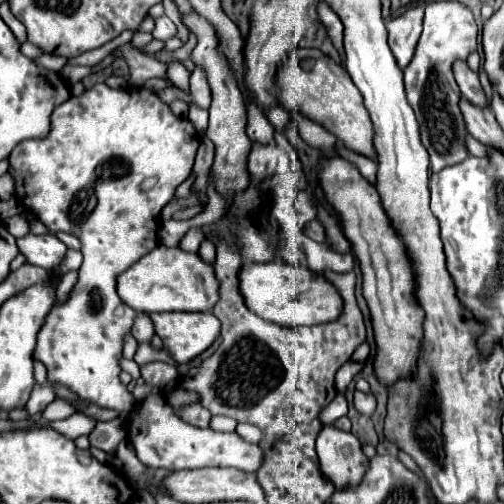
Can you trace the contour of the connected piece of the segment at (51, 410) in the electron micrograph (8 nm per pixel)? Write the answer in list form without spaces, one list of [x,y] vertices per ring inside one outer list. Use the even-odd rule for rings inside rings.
[[[57,399],[57,401],[53,401],[53,403],[45,409],[43,417],[49,419],[49,421],[57,421],[57,419],[67,419],[67,417],[71,417],[73,413],[75,413],[73,405],[69,405],[69,403],[63,401],[63,399]]]

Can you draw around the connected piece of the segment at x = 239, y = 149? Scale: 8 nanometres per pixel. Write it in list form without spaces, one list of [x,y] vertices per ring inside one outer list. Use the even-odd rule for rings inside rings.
[[[197,13],[183,15],[183,21],[189,27],[189,31],[193,31],[197,35],[197,47],[193,49],[191,59],[195,65],[201,65],[207,71],[209,85],[213,91],[213,103],[209,107],[209,129],[205,135],[215,143],[215,163],[213,163],[215,187],[227,199],[229,193],[243,191],[249,185],[247,153],[251,149],[251,139],[245,133],[247,111],[245,111],[245,103],[243,103],[243,97],[239,93],[239,87],[235,85],[231,65],[219,53],[219,39],[217,39],[213,25],[205,17],[199,17]]]

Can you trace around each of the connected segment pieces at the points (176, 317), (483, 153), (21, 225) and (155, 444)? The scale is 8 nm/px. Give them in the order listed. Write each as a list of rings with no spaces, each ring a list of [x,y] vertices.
[[[151,313],[151,321],[175,363],[189,363],[219,337],[219,319],[213,313]]]
[[[471,135],[466,137],[466,146],[469,154],[476,157],[488,157],[489,156],[489,147],[483,145],[476,139],[474,139]]]
[[[15,215],[15,217],[7,219],[5,223],[7,223],[9,233],[15,235],[15,237],[25,237],[29,233],[29,225],[27,225],[27,221],[25,221],[23,215]]]
[[[147,397],[139,403],[139,413],[127,423],[129,441],[137,451],[143,465],[153,469],[197,469],[197,467],[235,467],[245,473],[257,473],[263,463],[263,451],[259,445],[247,443],[237,433],[219,433],[213,429],[199,429],[183,423],[173,407],[163,397]]]

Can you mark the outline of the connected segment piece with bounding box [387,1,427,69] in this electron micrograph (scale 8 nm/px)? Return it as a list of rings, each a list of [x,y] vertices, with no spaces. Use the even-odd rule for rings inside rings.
[[[413,3],[403,15],[391,19],[387,23],[387,31],[389,31],[389,47],[397,59],[397,65],[401,69],[405,69],[415,53],[415,45],[419,41],[419,33],[421,33],[421,21],[423,21],[423,13],[425,13],[427,3]]]

